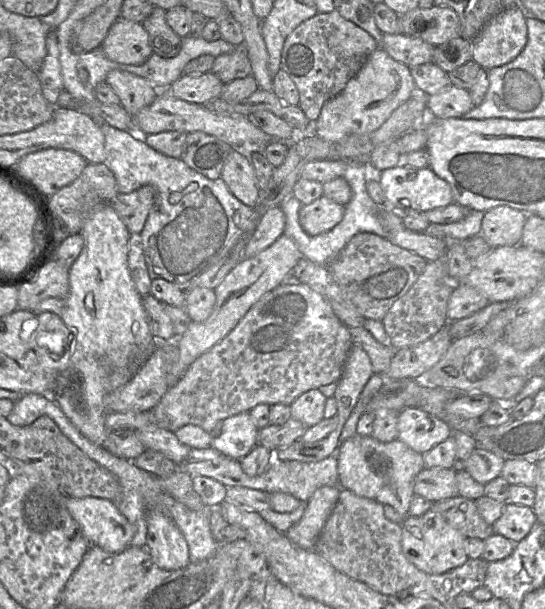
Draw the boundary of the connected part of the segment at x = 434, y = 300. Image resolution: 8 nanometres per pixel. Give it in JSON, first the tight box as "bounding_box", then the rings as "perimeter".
{"bounding_box":[381,257,454,350],"perimeter":[[[443,257],[427,261],[426,267],[408,292],[391,306],[381,321],[389,338],[389,345],[399,350],[422,343],[436,334],[449,321],[447,304],[454,284],[445,274]]]}

